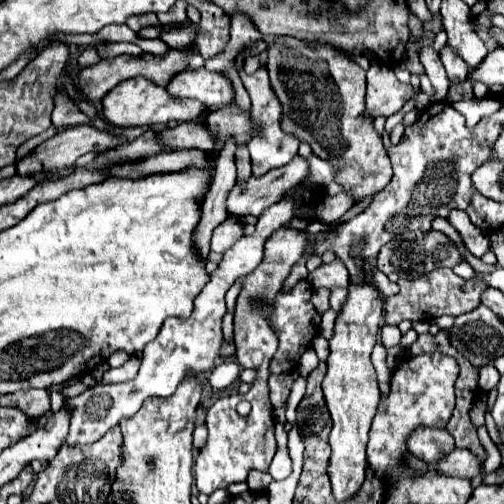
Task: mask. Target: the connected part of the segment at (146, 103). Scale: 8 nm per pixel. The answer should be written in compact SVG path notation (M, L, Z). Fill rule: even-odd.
M143 77L123 81L103 97L103 115L115 127L143 127L143 125L153 127L153 125L165 125L173 119L179 123L195 121L205 109L207 107L201 101L173 97L165 91L165 87L159 87Z

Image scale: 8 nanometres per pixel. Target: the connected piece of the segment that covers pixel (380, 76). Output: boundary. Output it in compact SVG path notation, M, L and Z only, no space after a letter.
M373 60L367 71L367 109L365 115L371 119L389 117L397 113L407 99L413 95L411 85L403 85L392 67Z

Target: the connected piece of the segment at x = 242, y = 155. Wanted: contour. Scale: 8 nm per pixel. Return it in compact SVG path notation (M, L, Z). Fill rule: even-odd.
M241 147L241 151L237 151L237 181L245 183L249 177L251 177L249 151L245 147Z

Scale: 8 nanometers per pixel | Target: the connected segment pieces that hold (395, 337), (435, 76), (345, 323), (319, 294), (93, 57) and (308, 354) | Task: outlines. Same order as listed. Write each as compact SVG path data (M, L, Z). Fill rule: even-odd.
M385 323L385 325L381 327L381 343L383 343L385 347L395 347L395 345L399 345L399 341L401 341L401 331L399 331L399 327Z
M423 47L419 51L419 59L421 59L423 67L425 67L427 77L431 79L431 83L433 83L433 87L437 91L435 101L445 101L445 95L447 95L447 89L449 89L449 79L445 75L445 69L443 69L443 63L441 63L437 51L431 49L431 47Z
M365 281L363 285L349 285L349 297L343 305L343 311L337 315L335 333L329 341L331 355L327 359L327 375L323 379L323 393L327 409L333 419L333 429L329 433L331 457L327 465L327 475L331 479L333 497L339 503L345 503L357 495L365 481L367 473L367 441L373 415L379 405L381 391L377 387L375 369L371 363L371 349L379 337L379 327L383 321L383 299L379 291Z
M315 289L315 293L313 293L313 305L323 315L329 309L329 289Z
M85 47L85 49L81 51L79 59L77 59L79 67L89 67L89 65L99 63L99 61L101 61L101 57L99 57L99 53L97 53L97 49L95 49L95 47Z
M309 345L307 349L305 349L305 353L301 355L301 359L299 359L299 365L297 365L297 371L299 371L299 375L309 375L315 367L319 365L319 359L317 359L317 353L315 353L315 349L313 349L313 345Z

